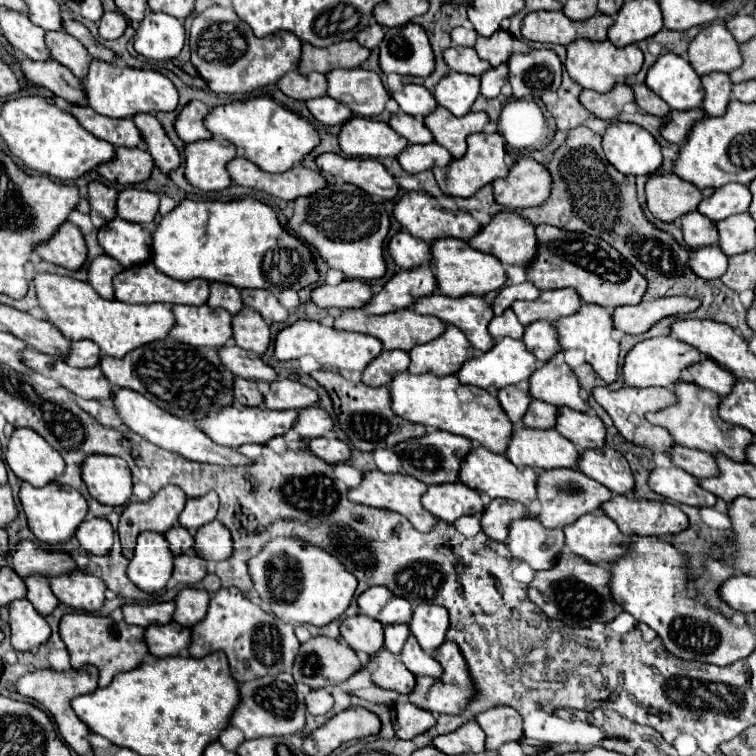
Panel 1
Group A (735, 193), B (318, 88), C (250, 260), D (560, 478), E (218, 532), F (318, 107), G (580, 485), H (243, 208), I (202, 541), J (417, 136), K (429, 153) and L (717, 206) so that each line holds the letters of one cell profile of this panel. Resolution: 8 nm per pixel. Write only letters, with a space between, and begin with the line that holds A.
A L
B
C H
D G
E I
F
J
K

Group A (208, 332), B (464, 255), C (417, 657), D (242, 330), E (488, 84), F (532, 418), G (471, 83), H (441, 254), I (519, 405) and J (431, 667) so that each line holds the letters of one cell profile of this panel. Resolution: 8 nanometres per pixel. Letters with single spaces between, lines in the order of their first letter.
A
B H
C J
D
E
F
G
I

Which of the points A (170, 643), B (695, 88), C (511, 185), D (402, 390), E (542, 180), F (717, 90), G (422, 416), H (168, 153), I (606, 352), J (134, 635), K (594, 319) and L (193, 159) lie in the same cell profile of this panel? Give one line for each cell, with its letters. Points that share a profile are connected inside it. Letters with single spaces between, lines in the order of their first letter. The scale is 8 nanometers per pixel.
A
B
C E
D G
F
H
I K
J
L

